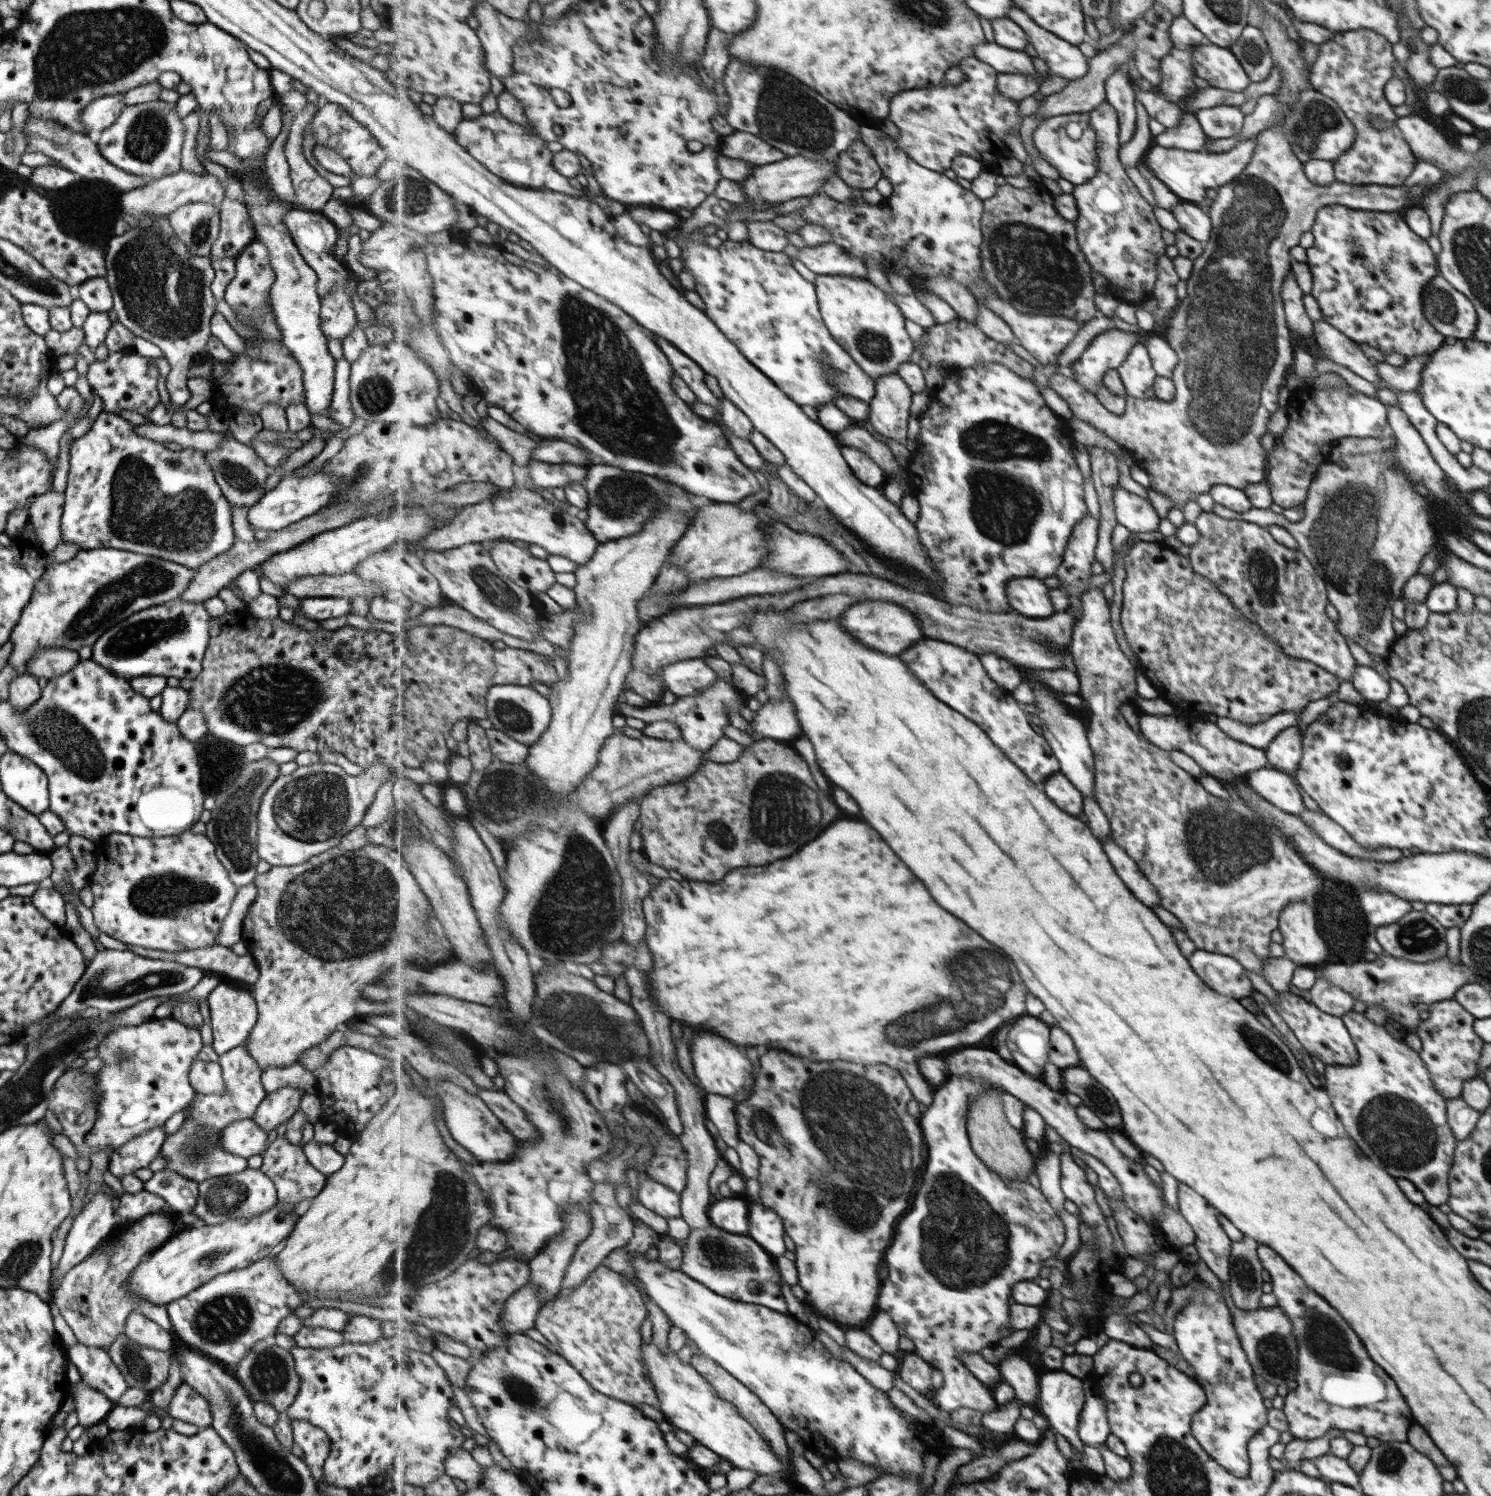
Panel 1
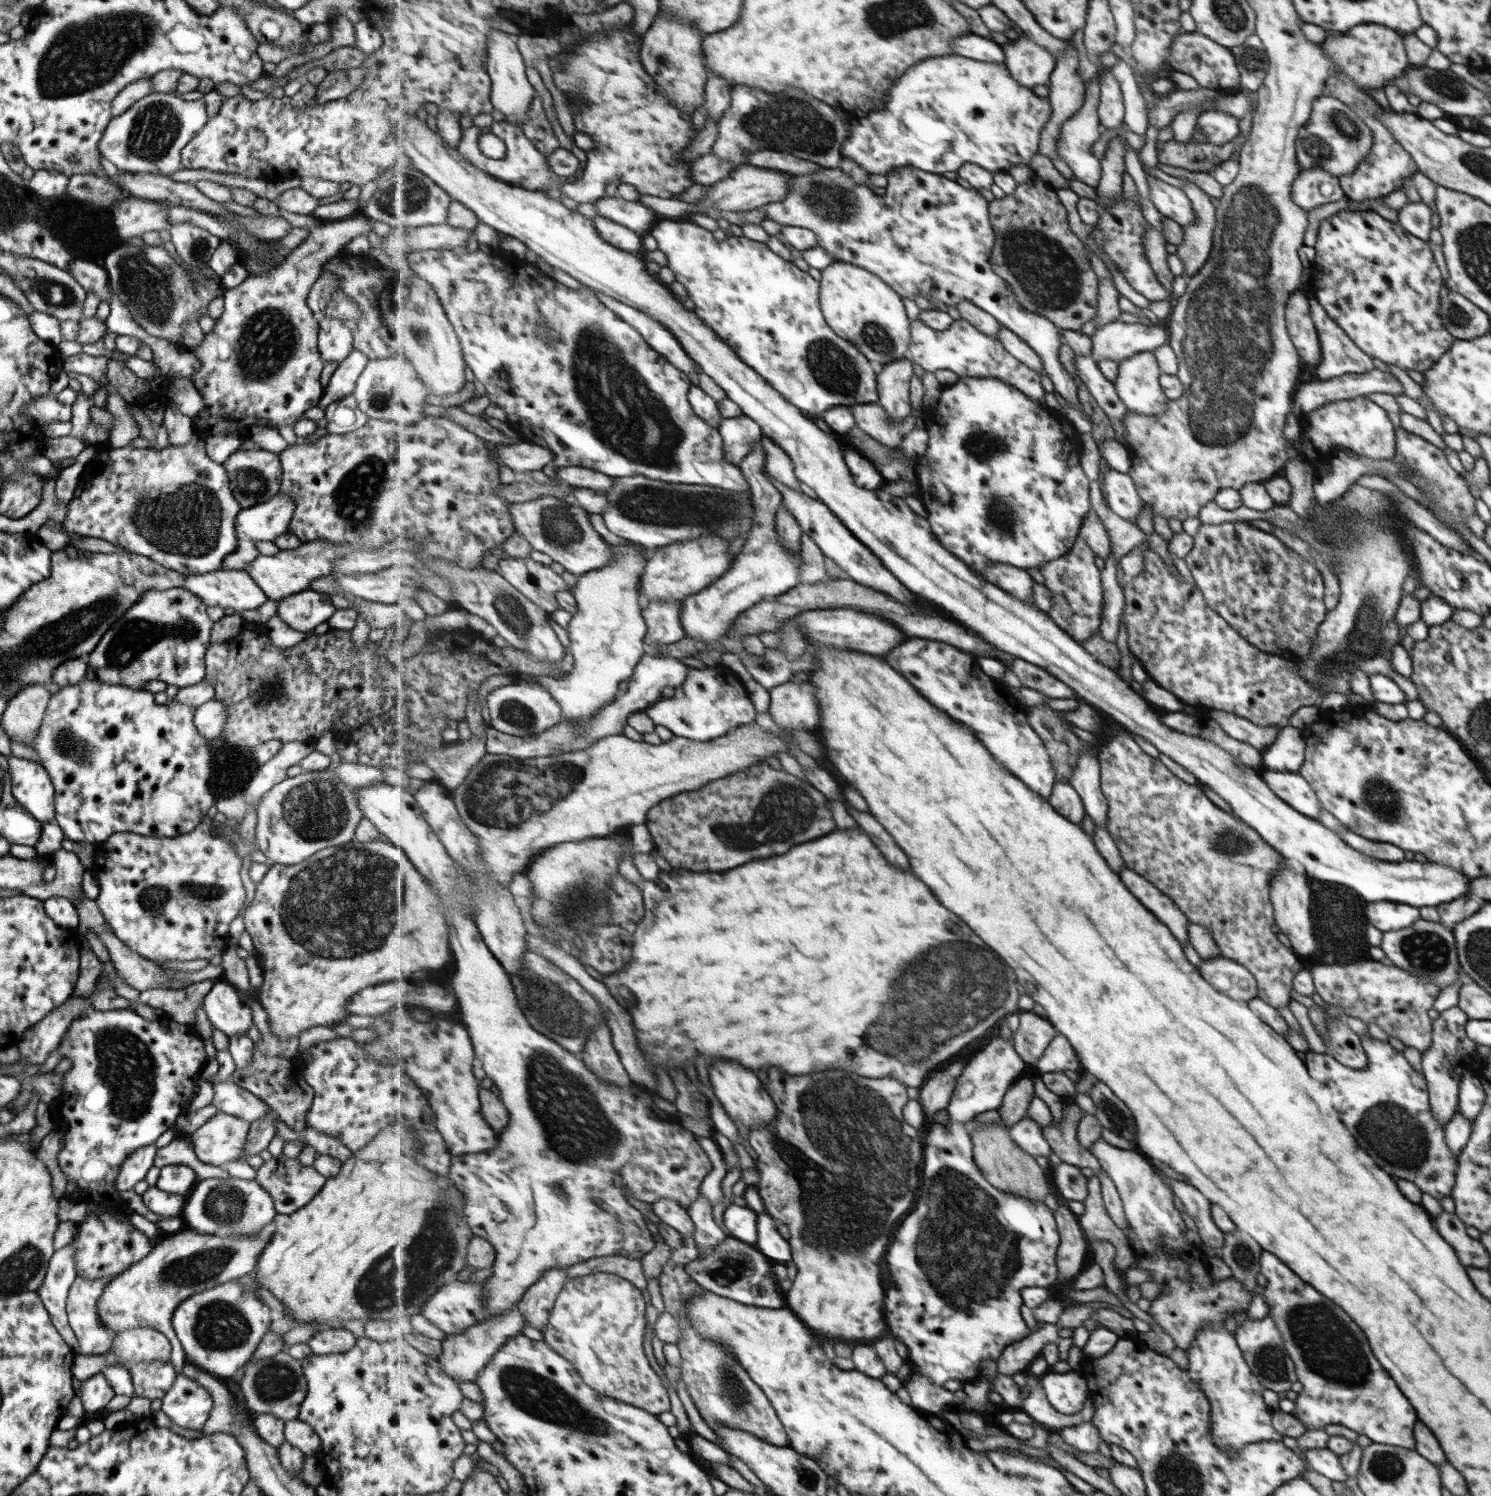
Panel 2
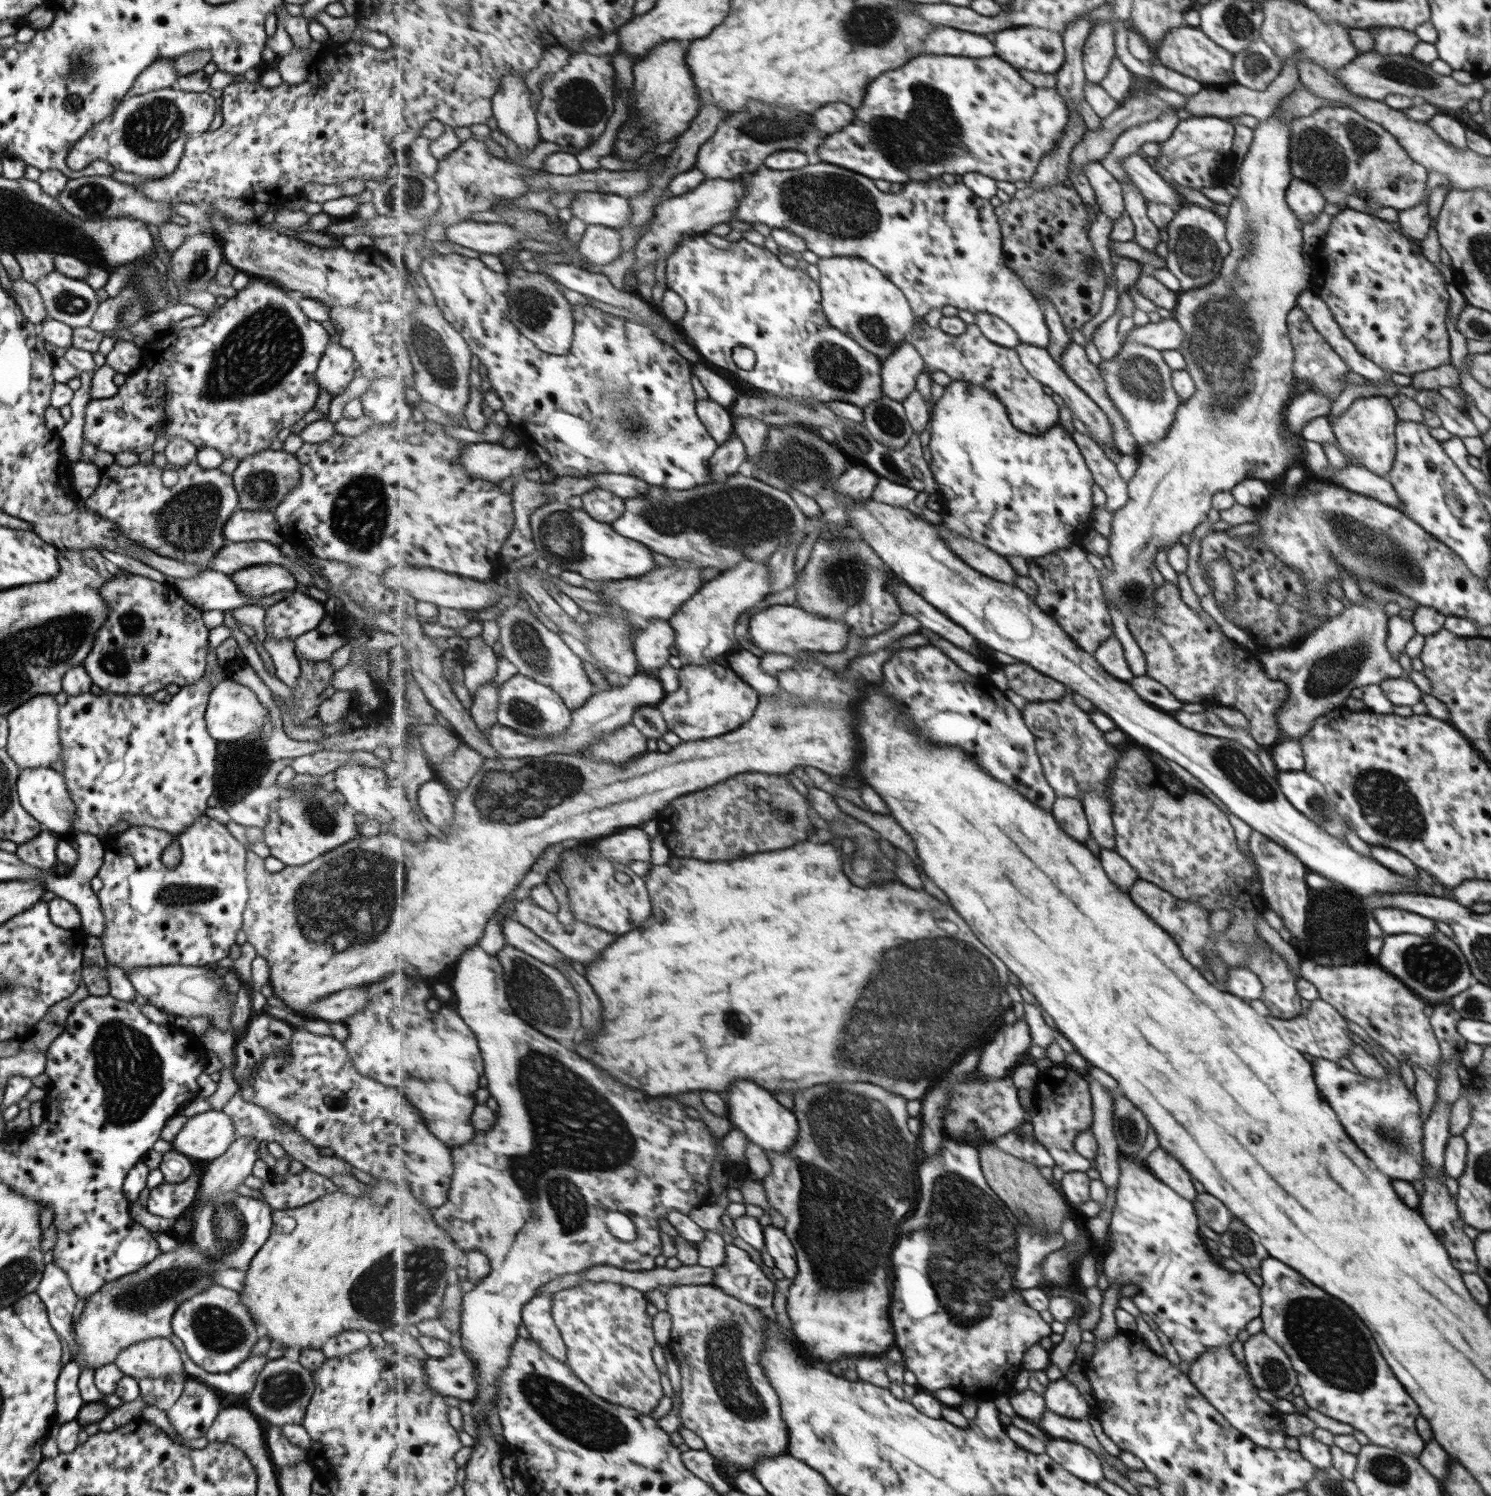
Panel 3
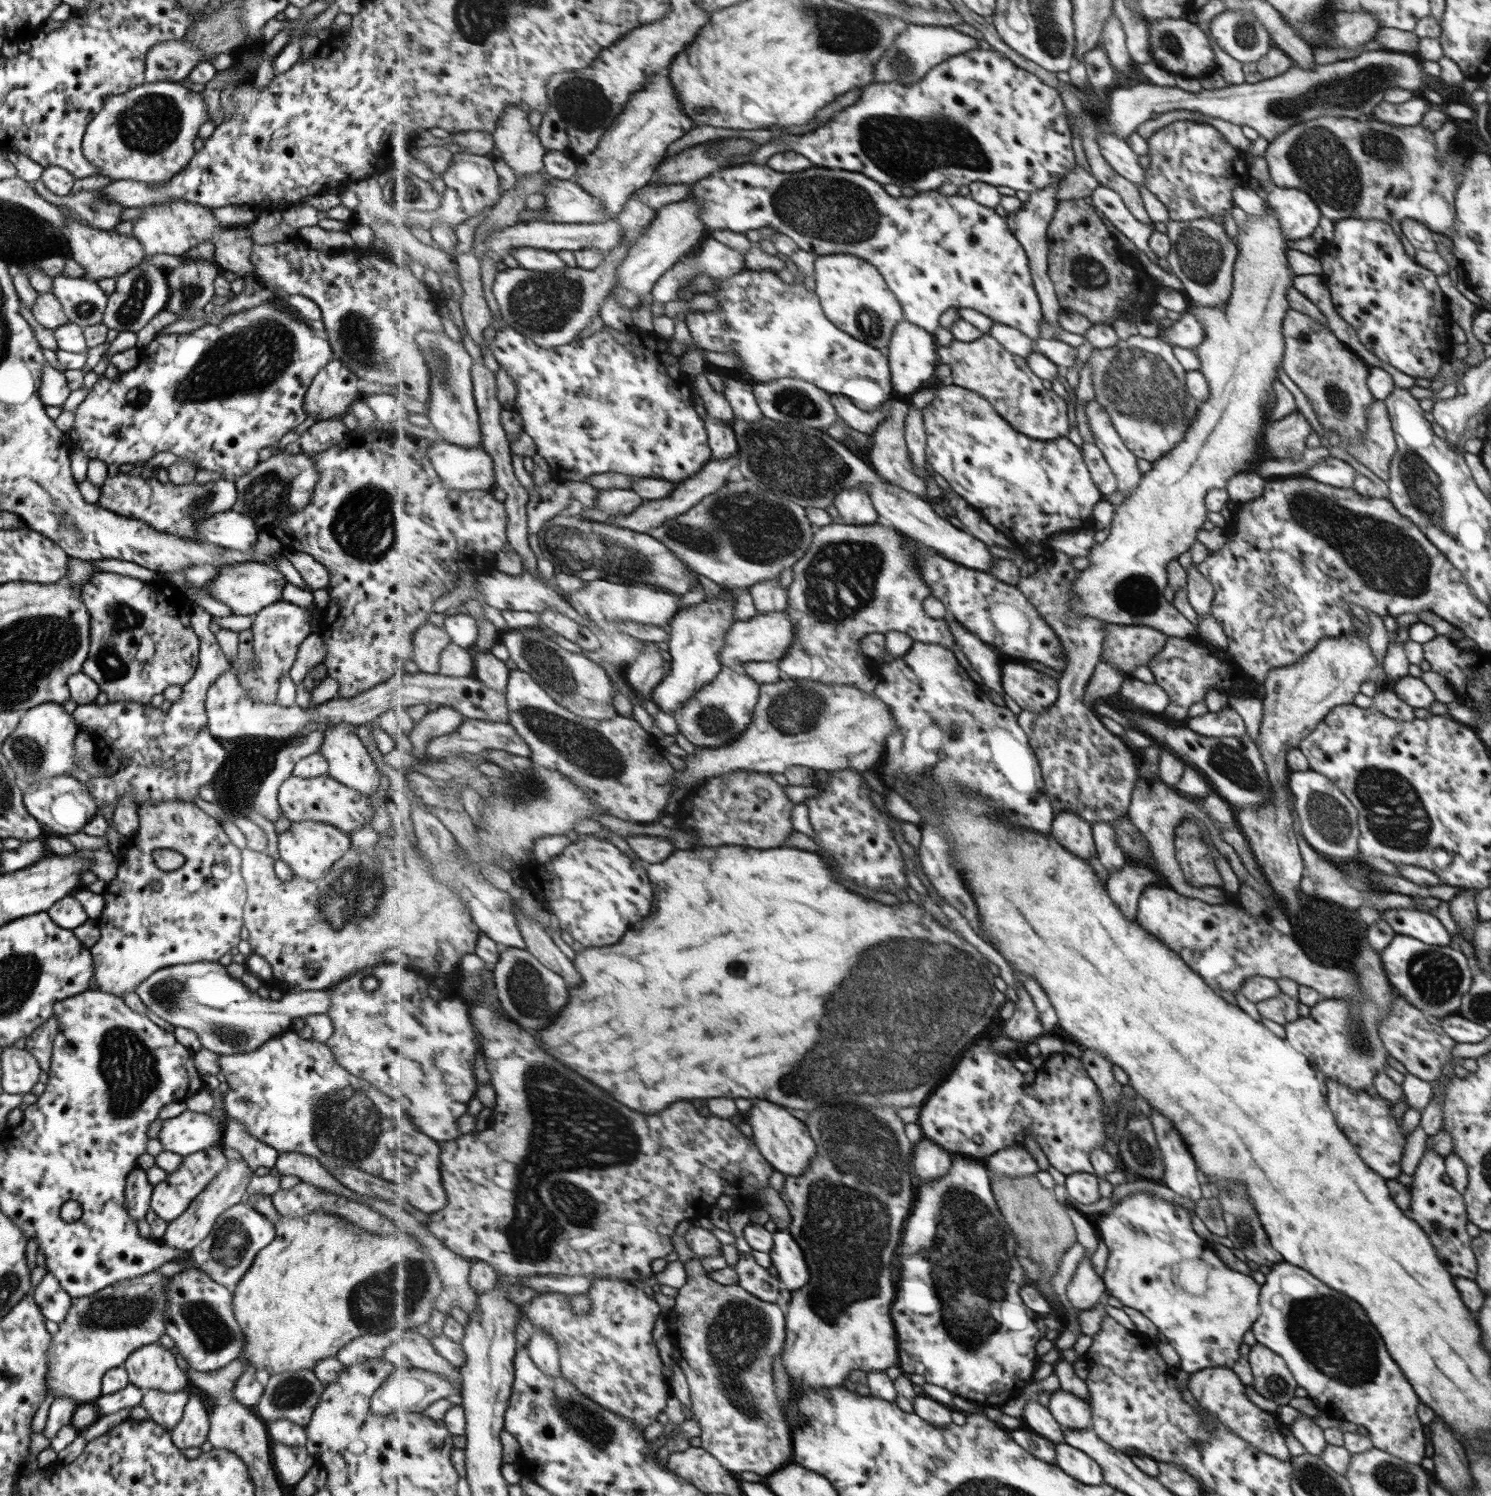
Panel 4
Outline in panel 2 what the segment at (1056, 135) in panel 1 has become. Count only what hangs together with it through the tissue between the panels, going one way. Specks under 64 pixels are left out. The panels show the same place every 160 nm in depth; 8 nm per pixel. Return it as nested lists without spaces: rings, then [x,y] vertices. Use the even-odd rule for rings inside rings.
[[[1093,78],[1086,82],[1085,86],[1087,86],[1087,95],[1084,96],[1084,103],[1079,110],[1077,110],[1077,113],[1069,118],[1069,121],[1065,121],[1065,123],[1059,127],[1058,156],[1065,161],[1067,166],[1071,169],[1073,179],[1095,189],[1101,179],[1102,167],[1101,162],[1092,155],[1089,147],[1097,140],[1097,130],[1099,130],[1099,125],[1101,124],[1095,112],[1099,93],[1098,84],[1093,82]]]

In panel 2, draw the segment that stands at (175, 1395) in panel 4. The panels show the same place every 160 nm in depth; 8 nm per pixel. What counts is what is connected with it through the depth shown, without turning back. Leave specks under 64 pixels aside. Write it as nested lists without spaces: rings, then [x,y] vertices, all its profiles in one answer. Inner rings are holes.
[[[160,1360],[136,1362],[127,1366],[127,1370],[133,1383],[133,1395],[149,1400],[161,1399],[177,1375],[170,1362]]]

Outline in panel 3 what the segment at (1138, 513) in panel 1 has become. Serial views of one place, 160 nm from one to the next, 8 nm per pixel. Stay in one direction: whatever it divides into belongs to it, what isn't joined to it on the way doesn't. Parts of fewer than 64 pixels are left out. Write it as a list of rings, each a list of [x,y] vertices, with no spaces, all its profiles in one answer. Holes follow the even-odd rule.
[[[1073,431],[1075,444],[1081,449],[1086,457],[1090,472],[1094,475],[1095,484],[1103,490],[1106,501],[1104,507],[1109,512],[1114,512],[1127,502],[1126,483],[1119,477],[1115,464],[1108,460],[1100,446],[1088,436]]]

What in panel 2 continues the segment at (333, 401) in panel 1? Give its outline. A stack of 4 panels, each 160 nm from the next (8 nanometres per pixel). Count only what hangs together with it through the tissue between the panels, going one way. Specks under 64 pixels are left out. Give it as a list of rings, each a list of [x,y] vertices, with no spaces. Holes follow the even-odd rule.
[[[351,394],[328,404],[323,411],[327,420],[327,433],[329,434],[343,434],[357,430],[368,419],[357,408],[356,400]]]

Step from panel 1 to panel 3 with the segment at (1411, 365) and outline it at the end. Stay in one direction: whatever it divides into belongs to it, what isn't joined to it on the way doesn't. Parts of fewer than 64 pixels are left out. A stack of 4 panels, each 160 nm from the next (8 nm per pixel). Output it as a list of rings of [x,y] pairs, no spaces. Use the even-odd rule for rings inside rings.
[[[1303,391],[1292,397],[1290,406],[1286,408],[1286,423],[1291,432],[1301,438],[1300,432],[1304,424],[1316,416],[1326,416],[1329,413],[1330,400],[1318,392]]]

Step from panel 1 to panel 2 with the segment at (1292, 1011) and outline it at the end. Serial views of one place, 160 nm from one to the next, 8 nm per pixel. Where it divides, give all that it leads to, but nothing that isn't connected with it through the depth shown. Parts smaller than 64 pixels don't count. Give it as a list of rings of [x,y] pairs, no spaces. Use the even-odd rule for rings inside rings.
[[[1343,1018],[1325,1019],[1324,1023],[1325,1039],[1323,1040],[1319,1035],[1325,1046],[1324,1053],[1332,1056],[1338,1064],[1346,1065],[1347,1068],[1358,1069],[1359,1071],[1365,1069],[1369,1061],[1362,1049],[1358,1034],[1351,1030]]]

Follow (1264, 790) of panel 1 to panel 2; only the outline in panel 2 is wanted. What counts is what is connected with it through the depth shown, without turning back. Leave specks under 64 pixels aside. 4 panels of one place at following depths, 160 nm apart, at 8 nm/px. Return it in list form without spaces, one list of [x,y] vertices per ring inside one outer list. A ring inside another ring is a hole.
[[[1261,769],[1262,779],[1291,808],[1316,820],[1321,806],[1309,783],[1298,772],[1275,772]]]

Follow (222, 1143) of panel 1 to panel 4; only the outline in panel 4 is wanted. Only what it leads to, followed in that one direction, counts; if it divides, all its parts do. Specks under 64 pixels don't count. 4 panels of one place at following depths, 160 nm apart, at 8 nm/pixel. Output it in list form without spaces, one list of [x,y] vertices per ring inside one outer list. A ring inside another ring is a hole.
[[[185,1110],[178,1116],[165,1119],[156,1140],[163,1151],[179,1156],[191,1155],[222,1143],[223,1125],[206,1113]]]

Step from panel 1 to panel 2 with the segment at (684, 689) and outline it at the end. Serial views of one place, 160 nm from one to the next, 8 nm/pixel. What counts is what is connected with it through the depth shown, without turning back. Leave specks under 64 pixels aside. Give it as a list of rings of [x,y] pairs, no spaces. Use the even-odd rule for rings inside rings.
[[[647,652],[646,656],[639,662],[638,667],[635,668],[634,675],[628,683],[628,689],[625,692],[620,692],[618,698],[613,703],[609,703],[606,707],[603,707],[588,723],[574,725],[573,723],[569,723],[569,721],[565,721],[550,728],[549,731],[526,737],[507,734],[491,726],[486,732],[487,750],[492,755],[504,755],[507,758],[551,758],[556,753],[572,753],[573,751],[585,750],[608,736],[623,735],[625,726],[627,726],[631,715],[637,712],[644,712],[655,702],[663,698],[661,692],[665,688],[669,688],[669,686],[673,688],[681,686],[685,682],[687,675],[689,675],[689,670],[691,670],[691,667],[685,666],[677,658],[653,657]]]

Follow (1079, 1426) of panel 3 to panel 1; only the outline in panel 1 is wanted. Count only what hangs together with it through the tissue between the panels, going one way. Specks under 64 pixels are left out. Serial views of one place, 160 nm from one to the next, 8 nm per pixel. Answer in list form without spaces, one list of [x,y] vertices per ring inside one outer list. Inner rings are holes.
[[[1009,1354],[999,1364],[1004,1382],[1016,1390],[1016,1398],[1023,1404],[1030,1404],[1038,1409],[1040,1402],[1040,1377],[1030,1361],[1021,1354]]]

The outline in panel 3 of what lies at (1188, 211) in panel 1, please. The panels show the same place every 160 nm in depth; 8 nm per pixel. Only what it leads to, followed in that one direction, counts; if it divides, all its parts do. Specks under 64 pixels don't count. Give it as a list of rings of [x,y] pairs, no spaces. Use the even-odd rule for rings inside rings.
[[[1125,153],[1120,165],[1127,173],[1129,181],[1147,201],[1169,205],[1175,213],[1183,206],[1183,201],[1178,198],[1175,190],[1171,189],[1152,167],[1147,165],[1145,159],[1136,153]]]

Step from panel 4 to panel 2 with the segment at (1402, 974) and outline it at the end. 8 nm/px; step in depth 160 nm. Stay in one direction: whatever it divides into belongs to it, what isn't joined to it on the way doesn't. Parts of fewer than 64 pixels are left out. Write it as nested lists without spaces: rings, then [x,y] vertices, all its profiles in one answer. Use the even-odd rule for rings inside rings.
[[[1417,920],[1413,926],[1397,930],[1397,932],[1385,932],[1383,942],[1379,948],[1389,958],[1389,962],[1397,968],[1406,969],[1415,976],[1425,976],[1426,980],[1434,981],[1439,988],[1445,988],[1457,980],[1458,953],[1455,948],[1454,936],[1447,932],[1442,924]]]

